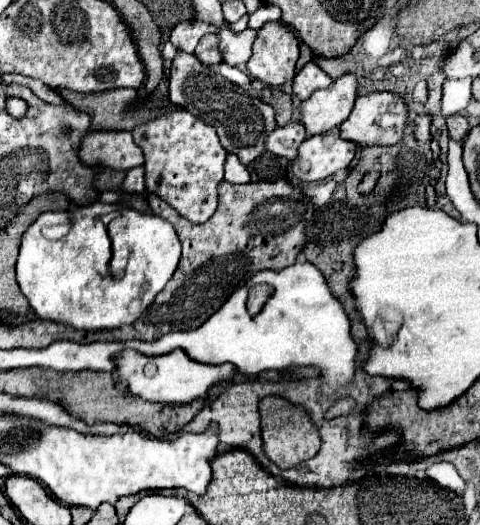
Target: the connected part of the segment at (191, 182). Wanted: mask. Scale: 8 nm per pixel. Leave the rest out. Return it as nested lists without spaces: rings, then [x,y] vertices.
[[[176,110],[176,114],[134,128],[132,136],[146,158],[146,190],[160,194],[192,224],[204,224],[216,212],[216,186],[224,178],[226,150],[216,130],[188,110]]]

